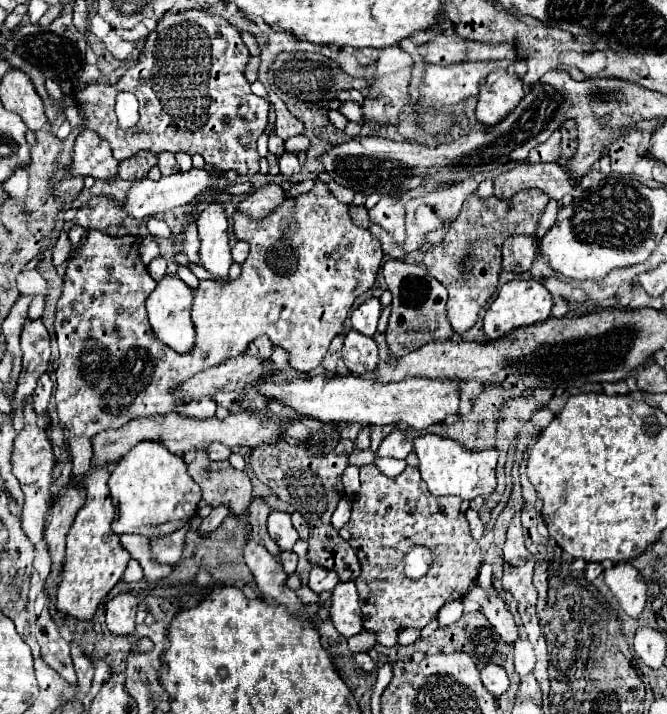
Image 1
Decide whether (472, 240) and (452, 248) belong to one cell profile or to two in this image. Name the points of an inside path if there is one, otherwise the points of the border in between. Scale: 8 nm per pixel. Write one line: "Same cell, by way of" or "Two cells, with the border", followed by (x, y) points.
Same cell, by way of (462, 245)

